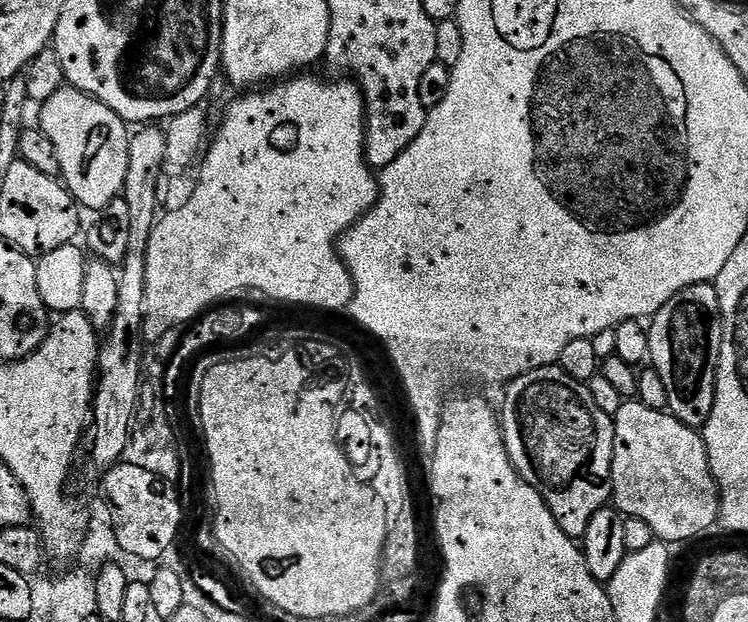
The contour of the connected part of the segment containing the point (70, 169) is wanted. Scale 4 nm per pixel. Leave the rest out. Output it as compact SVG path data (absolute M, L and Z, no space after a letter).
M65 86L40 111L38 126L54 142L62 183L81 209L100 214L124 191L128 169L129 125L100 100Z

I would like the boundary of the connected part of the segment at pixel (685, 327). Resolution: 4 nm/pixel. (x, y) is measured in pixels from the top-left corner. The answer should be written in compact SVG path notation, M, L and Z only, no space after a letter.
M715 283L682 290L651 317L650 364L666 385L667 411L686 426L700 430L714 410L716 371L722 350L722 318Z

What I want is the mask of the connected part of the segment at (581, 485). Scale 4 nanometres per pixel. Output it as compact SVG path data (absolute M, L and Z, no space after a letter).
M558 366L530 370L526 374L522 374L518 379L511 381L507 385L506 391L508 393L504 396L504 416L502 412L502 415L499 417L502 442L506 446L506 454L510 458L512 465L518 470L520 477L532 488L539 490L540 496L548 504L548 509L554 514L558 526L562 526L562 530L571 540L579 541L586 534L586 528L590 526L590 520L594 518L594 514L598 514L598 510L602 510L612 500L612 459L614 458L613 417L606 415L594 403L594 398L590 394L587 384L570 378L570 374L566 374Z

